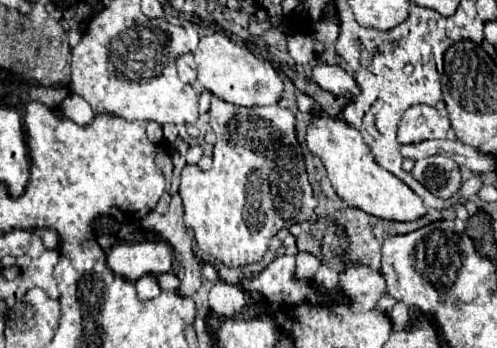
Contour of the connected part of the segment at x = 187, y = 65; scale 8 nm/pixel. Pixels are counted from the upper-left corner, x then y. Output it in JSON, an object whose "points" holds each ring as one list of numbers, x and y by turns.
{"points":[[193,55,179,57,179,61,177,61,177,73,179,73,179,77,181,77,183,83,187,83,187,85,195,83,195,79,197,79,197,67,195,67,195,61,193,61]]}

